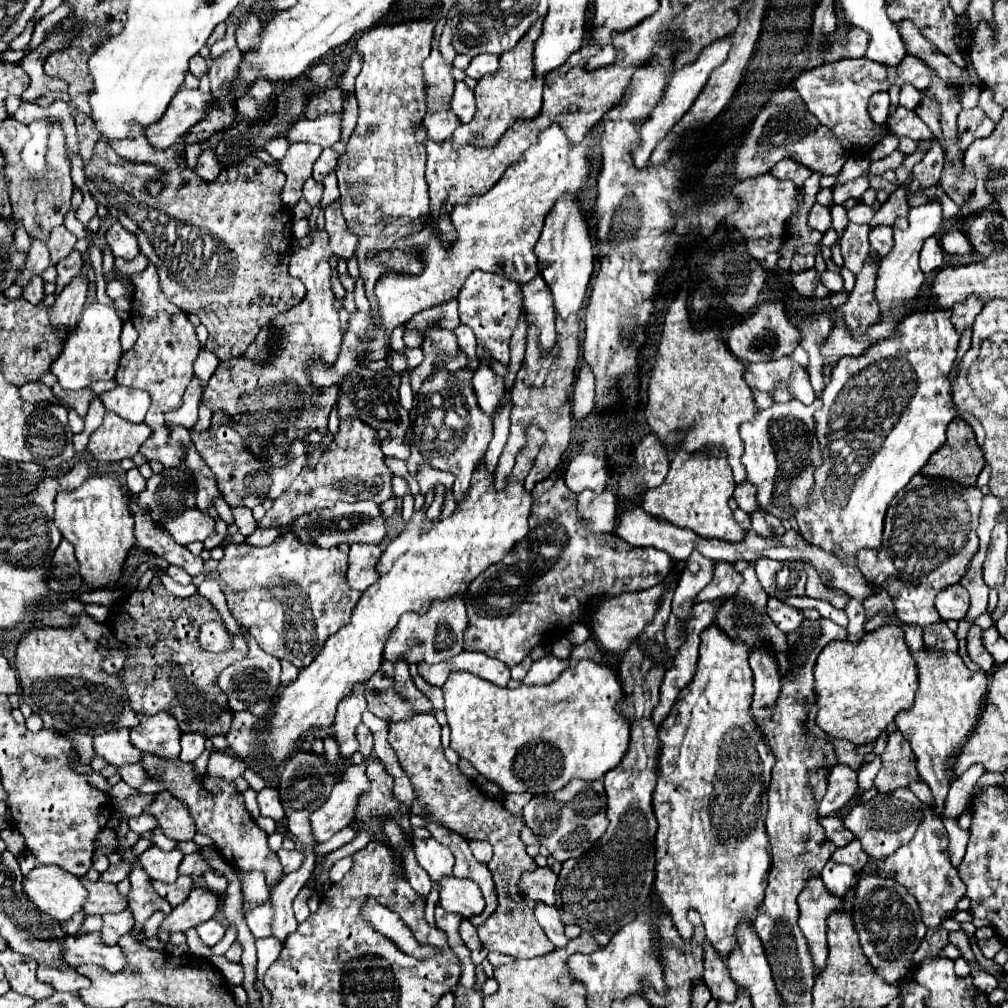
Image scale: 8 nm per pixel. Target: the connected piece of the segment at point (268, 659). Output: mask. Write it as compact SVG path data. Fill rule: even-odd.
M250 634L246 636L246 642L250 648L248 656L222 670L222 674L218 676L218 686L228 696L228 704L232 710L248 710L258 718L266 718L274 706L274 698L280 688L280 660L260 650Z

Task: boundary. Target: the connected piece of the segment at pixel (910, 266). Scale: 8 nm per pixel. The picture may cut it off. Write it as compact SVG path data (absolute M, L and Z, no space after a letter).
M932 200L918 208L910 208L908 230L898 230L895 225L891 226L894 233L894 248L886 258L882 258L880 270L878 270L878 282L876 282L876 298L878 298L878 306L880 306L882 314L886 314L890 310L890 306L902 306L902 304L910 302L918 294L920 286L926 280L924 272L918 266L918 254L922 250L924 240L928 236L936 234L936 230L940 230L940 222L944 222L942 204L938 200Z

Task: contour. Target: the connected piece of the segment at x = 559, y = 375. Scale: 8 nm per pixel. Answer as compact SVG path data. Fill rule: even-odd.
M572 316L568 320L558 318L556 346L552 346L552 350L548 350L548 354L544 354L540 350L540 346L536 346L536 330L528 330L526 356L524 356L524 362L522 362L522 368L518 370L516 384L512 388L512 426L510 426L510 436L508 436L508 444L506 444L504 452L502 452L498 468L496 468L496 486L498 488L504 488L504 478L510 474L510 470L514 466L514 458L524 446L524 432L526 432L528 426L538 426L540 430L544 430L546 444L540 450L540 454L536 456L536 462L534 462L534 466L530 470L530 476L525 479L527 491L531 492L534 484L542 480L540 474L544 474L544 478L550 476L550 472L558 466L564 450L568 448L570 430L572 430L572 400L570 400L570 392L572 392L574 370L576 370L578 352L580 352L578 332L580 332L578 330L578 316Z

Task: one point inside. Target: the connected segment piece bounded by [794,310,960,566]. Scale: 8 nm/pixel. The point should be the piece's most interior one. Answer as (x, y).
(895, 401)

